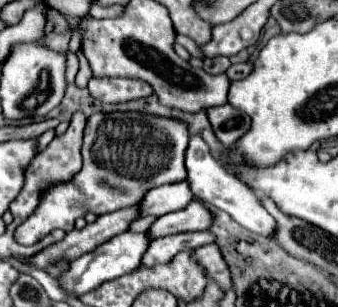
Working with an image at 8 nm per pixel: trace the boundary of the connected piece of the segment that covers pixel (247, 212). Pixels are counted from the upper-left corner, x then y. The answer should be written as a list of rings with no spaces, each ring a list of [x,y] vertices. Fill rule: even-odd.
[[[196,134],[192,136],[192,142],[190,142],[188,150],[186,150],[186,168],[188,168],[190,188],[192,188],[192,192],[194,192],[194,196],[198,200],[208,202],[208,204],[212,204],[212,206],[228,212],[246,230],[250,230],[254,234],[260,234],[264,238],[270,238],[270,240],[274,238],[276,220],[266,212],[266,208],[260,204],[260,200],[256,198],[256,194],[246,184],[242,184],[232,174],[228,174],[222,168],[222,164],[212,158],[212,154],[208,152],[206,142],[200,136],[196,136]]]

